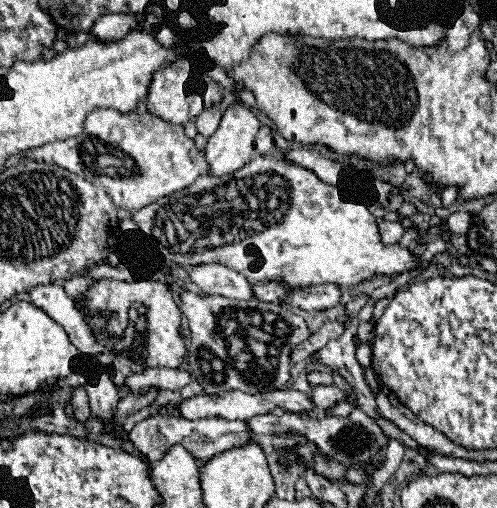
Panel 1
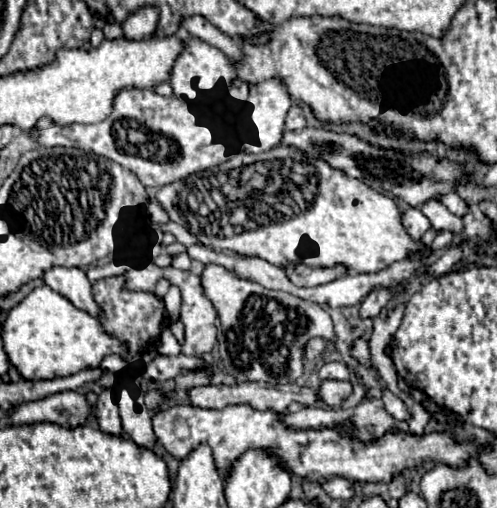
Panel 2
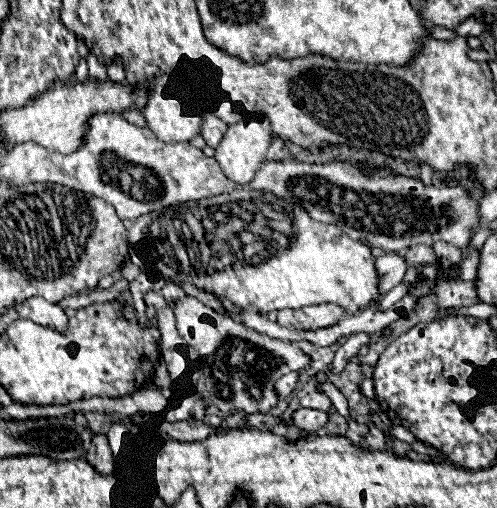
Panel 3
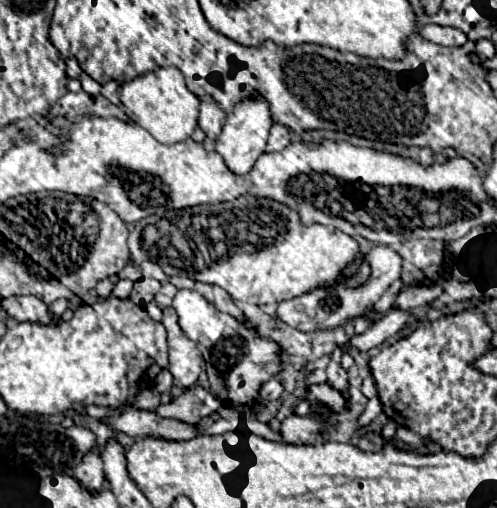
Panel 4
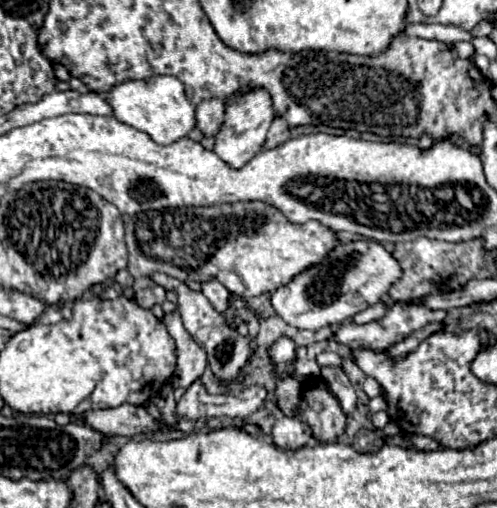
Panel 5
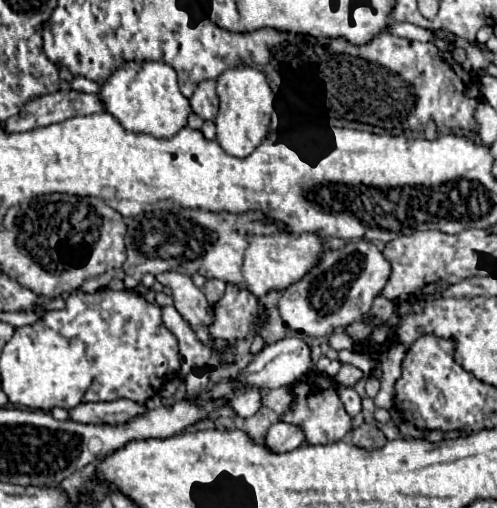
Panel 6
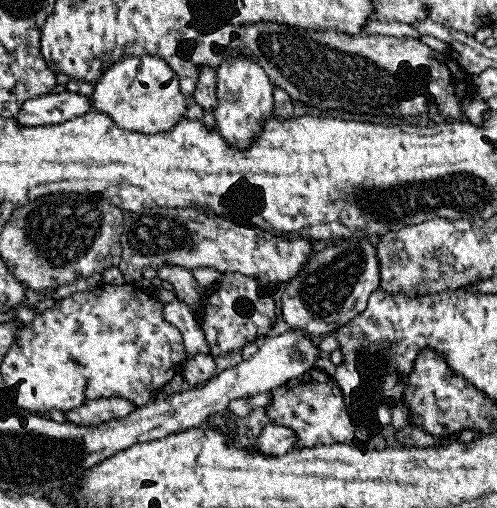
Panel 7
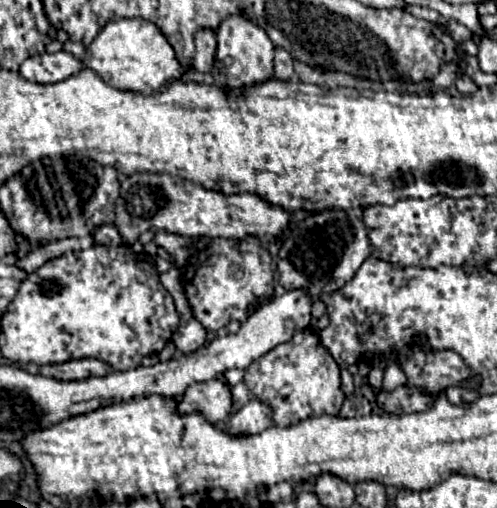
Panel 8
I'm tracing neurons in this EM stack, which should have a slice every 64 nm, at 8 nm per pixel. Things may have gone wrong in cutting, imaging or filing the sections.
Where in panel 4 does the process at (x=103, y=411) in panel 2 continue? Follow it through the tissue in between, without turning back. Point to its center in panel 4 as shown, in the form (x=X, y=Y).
(x=90, y=473)

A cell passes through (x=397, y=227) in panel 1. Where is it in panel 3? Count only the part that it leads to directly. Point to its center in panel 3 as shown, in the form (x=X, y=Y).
(x=391, y=267)

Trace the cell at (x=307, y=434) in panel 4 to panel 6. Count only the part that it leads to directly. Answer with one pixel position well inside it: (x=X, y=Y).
(x=285, y=437)

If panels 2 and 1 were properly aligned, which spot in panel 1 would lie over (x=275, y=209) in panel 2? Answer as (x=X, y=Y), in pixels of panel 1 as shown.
(x=245, y=225)

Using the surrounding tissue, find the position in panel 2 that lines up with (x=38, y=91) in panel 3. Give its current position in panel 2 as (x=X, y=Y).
(x=51, y=69)

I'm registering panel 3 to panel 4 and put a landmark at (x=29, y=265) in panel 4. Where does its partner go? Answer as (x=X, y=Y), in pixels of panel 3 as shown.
(x=27, y=262)

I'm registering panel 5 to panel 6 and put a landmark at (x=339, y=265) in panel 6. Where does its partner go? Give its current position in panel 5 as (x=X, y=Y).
(x=332, y=258)

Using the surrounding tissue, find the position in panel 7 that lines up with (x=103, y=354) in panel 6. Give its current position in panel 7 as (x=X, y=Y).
(x=102, y=355)

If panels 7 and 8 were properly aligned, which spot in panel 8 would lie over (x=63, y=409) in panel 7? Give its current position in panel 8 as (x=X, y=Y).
(x=48, y=363)

